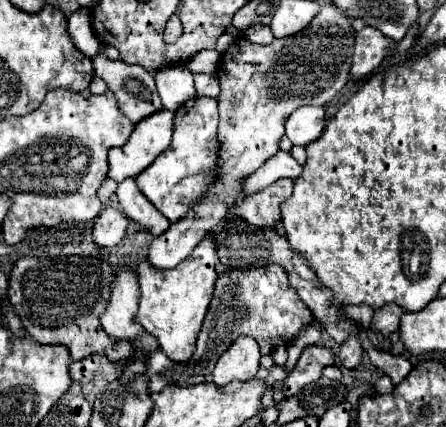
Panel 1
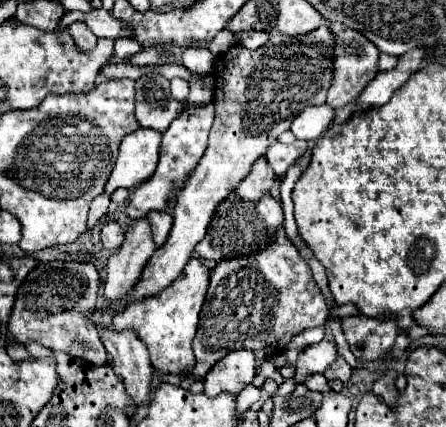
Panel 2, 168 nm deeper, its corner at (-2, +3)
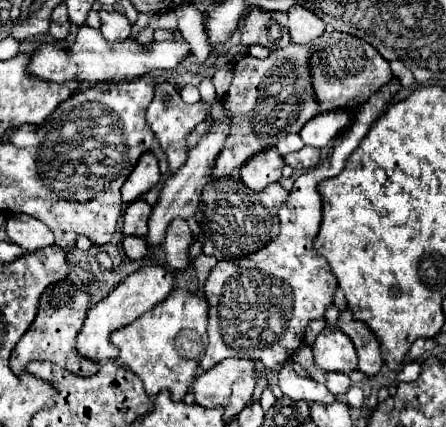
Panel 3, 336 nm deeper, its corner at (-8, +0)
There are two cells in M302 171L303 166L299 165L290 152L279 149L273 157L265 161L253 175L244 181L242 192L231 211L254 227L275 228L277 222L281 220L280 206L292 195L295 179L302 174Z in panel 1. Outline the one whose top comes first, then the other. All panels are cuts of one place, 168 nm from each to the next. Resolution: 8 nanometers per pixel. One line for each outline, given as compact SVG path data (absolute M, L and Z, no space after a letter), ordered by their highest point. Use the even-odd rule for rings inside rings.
M279 149L273 157L265 161L253 175L250 175L244 181L242 192L240 192L238 200L235 203L239 203L239 201L242 201L248 195L263 191L265 187L272 185L278 179L290 178L295 180L302 174L302 171L303 166L299 165L290 152Z
M290 178L278 179L263 191L235 203L231 211L254 227L275 228L281 220L280 206L292 195L294 184L295 180Z

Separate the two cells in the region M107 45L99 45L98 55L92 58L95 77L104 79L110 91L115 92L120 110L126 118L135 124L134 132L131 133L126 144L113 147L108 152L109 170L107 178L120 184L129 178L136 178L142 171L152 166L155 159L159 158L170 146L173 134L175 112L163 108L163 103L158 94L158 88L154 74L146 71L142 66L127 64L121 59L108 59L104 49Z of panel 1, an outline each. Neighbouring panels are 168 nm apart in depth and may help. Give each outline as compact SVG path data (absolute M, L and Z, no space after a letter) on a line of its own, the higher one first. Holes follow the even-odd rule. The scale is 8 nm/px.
M99 45L98 55L92 58L95 77L104 79L110 91L115 92L116 100L120 110L124 112L126 118L132 121L132 124L140 123L146 117L162 111L163 103L158 94L158 88L154 79L154 74L146 71L142 66L127 64L121 59L108 59L104 49L107 45Z
M163 108L150 117L146 117L135 124L134 132L131 133L126 144L113 147L108 152L109 170L107 178L116 181L120 184L129 178L136 178L142 171L147 170L148 166L152 166L155 159L159 158L160 153L163 153L170 146L173 134L175 112Z

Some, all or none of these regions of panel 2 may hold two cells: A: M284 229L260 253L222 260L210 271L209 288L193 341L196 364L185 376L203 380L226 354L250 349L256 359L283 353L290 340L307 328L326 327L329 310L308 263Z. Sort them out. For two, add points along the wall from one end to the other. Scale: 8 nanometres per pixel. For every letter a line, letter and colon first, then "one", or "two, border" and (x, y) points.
A: one

